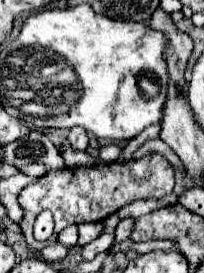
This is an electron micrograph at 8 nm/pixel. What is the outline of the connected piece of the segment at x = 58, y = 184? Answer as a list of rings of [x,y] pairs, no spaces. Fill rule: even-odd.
[[[149,154],[141,160],[129,162],[109,162],[97,166],[81,168],[63,168],[51,174],[41,176],[35,184],[25,186],[19,192],[19,204],[23,208],[23,218],[17,222],[31,250],[43,250],[45,246],[57,242],[57,236],[63,228],[83,222],[101,222],[107,216],[121,210],[125,204],[141,198],[163,198],[173,192],[175,172],[173,166],[161,154]],[[49,210],[55,220],[55,232],[47,242],[37,242],[33,238],[33,222],[39,212]]]

